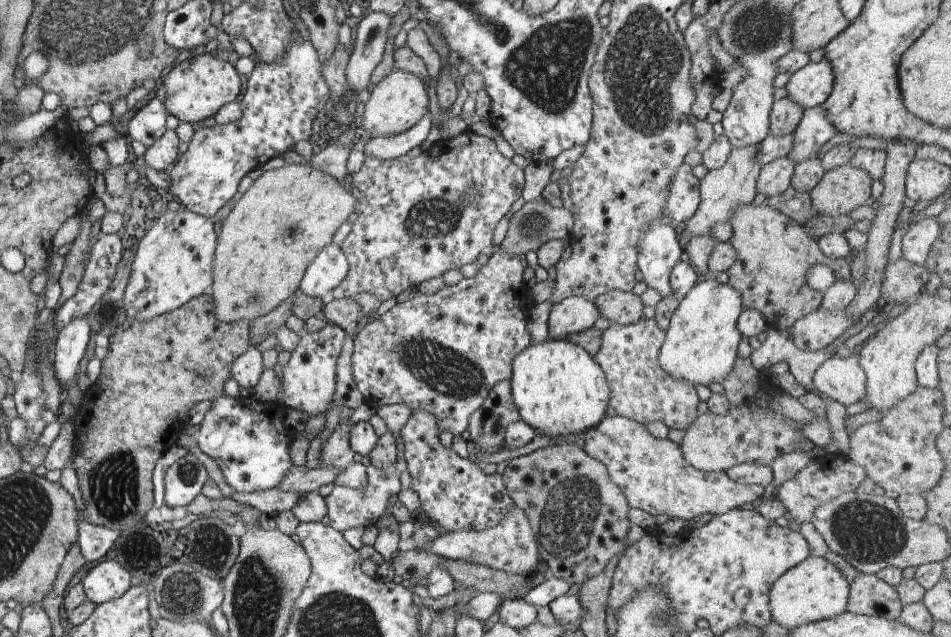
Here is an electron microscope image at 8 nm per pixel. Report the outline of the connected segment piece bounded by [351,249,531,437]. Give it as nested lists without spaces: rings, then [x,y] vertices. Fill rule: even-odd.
[[[498,249],[498,252],[490,256],[486,265],[479,268],[478,274],[472,278],[464,277],[456,285],[445,286],[438,292],[427,295],[418,292],[414,298],[402,303],[396,303],[390,310],[376,320],[370,322],[363,328],[357,336],[354,337],[354,350],[351,356],[351,367],[355,378],[356,386],[364,395],[365,404],[367,404],[374,412],[381,406],[389,404],[406,404],[411,410],[424,409],[431,412],[437,418],[437,423],[440,432],[443,430],[450,430],[453,436],[464,435],[467,437],[467,428],[469,423],[469,416],[482,406],[486,395],[490,389],[500,381],[510,380],[512,376],[512,363],[517,354],[520,354],[525,348],[531,345],[531,338],[527,331],[526,310],[522,309],[524,304],[524,290],[528,290],[526,283],[522,279],[524,276],[524,269],[527,267],[526,257],[524,255],[512,256],[504,251]]]

